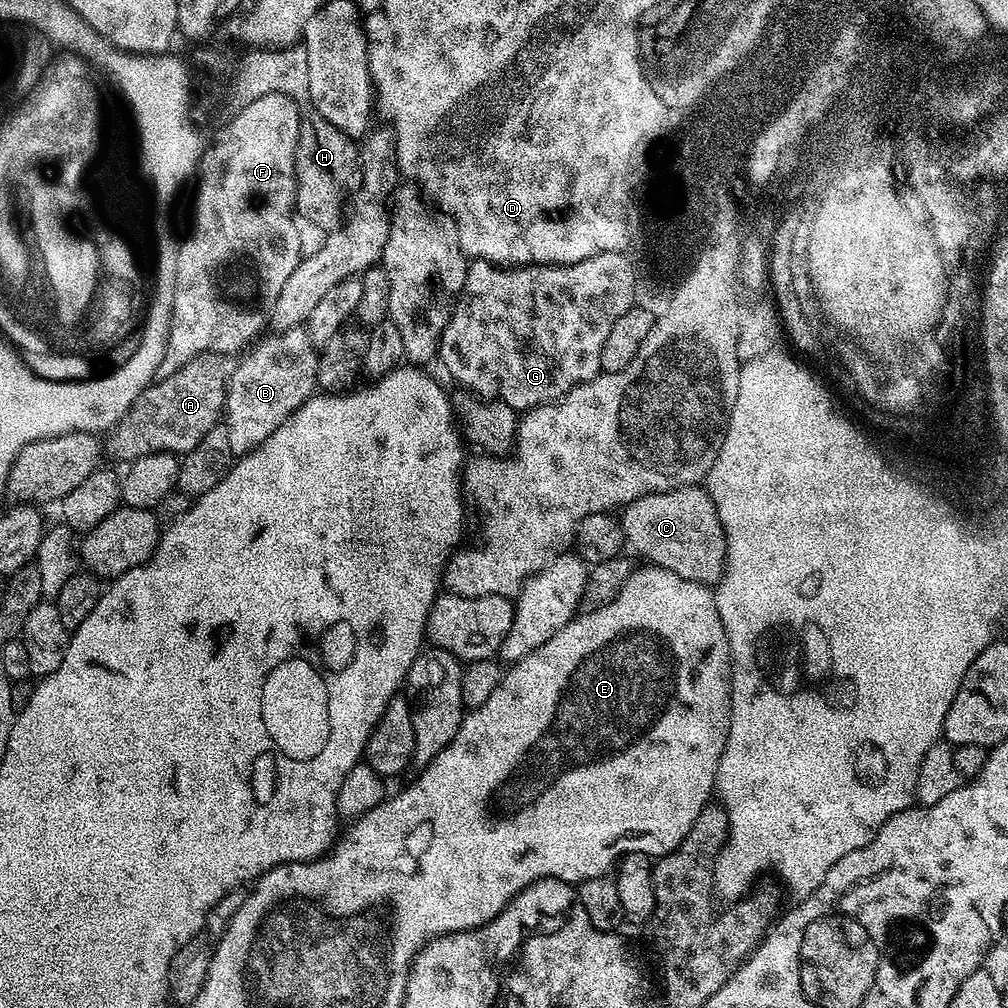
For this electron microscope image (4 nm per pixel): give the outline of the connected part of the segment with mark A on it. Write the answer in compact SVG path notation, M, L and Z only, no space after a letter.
M203 352L192 356L190 362L174 370L174 374L159 377L149 384L107 433L103 451L108 451L116 460L131 462L155 452L183 454L194 450L208 431L221 423L226 408L224 360L221 353Z

